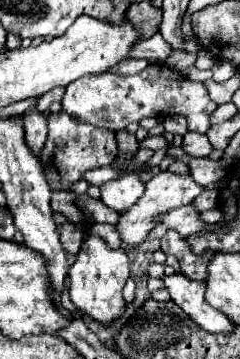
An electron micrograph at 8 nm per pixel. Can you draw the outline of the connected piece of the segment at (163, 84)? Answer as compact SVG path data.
M148 65L135 75L87 75L81 77L65 89L61 99L63 111L71 115L77 123L95 125L99 129L121 131L129 123L139 123L143 117L167 117L167 115L185 115L189 121L189 131L205 133L209 129L209 115L217 109L217 103L211 101L203 83L195 83L185 75L177 75L167 65Z

